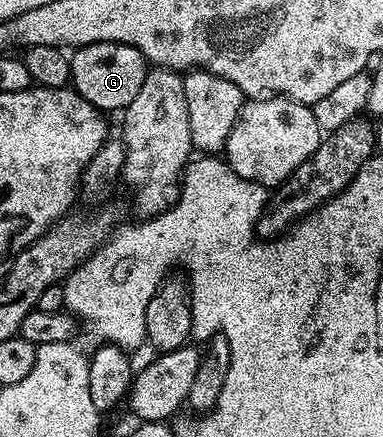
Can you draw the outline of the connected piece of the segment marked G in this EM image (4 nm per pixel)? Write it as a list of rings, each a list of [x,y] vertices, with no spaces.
[[[112,41],[80,45],[70,54],[70,59],[70,84],[75,92],[101,111],[127,109],[129,103],[133,103],[133,98],[137,96],[137,91],[141,91],[141,83],[145,83],[145,75],[149,68],[149,62],[141,55],[141,51],[137,51],[137,47]]]

